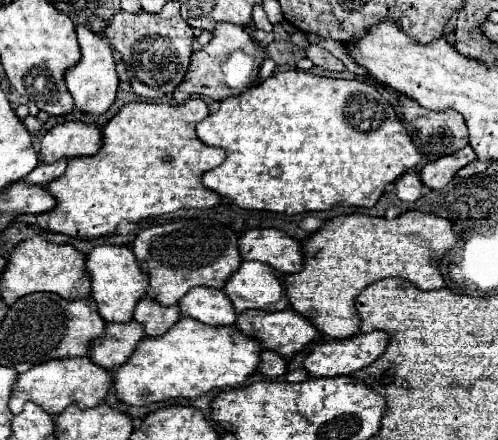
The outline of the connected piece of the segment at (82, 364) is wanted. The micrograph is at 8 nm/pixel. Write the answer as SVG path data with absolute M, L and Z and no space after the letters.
M88 356L86 358L60 358L60 360L50 360L46 364L36 364L28 372L20 374L14 384L14 392L12 392L8 406L12 414L20 414L26 402L34 402L42 406L48 414L56 416L74 402L82 408L98 406L106 398L110 386L112 386L112 370L96 366Z

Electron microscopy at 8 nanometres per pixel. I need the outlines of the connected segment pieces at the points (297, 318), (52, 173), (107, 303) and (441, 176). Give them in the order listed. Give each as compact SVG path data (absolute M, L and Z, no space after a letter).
M292 308L280 312L266 310L244 310L236 318L236 326L244 334L260 338L262 346L290 358L300 352L312 340L320 336L320 330L310 324L302 314L296 314Z
M58 162L58 164L54 164L54 166L50 166L50 164L38 164L38 168L24 178L24 182L26 182L26 184L46 186L50 180L62 176L64 170L66 170L66 164L62 164L62 162Z
M96 246L86 258L86 270L92 278L92 298L106 322L128 322L134 316L134 306L146 296L150 278L144 274L132 248L128 246Z
M464 146L460 152L456 154L450 154L450 156L442 156L440 160L436 162L428 162L422 170L420 170L420 178L422 182L428 186L428 188L434 188L434 190L440 190L444 188L452 178L454 174L466 166L468 162L476 160L476 152L472 150L472 146Z

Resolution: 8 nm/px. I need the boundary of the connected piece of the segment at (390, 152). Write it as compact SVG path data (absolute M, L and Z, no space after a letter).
M286 70L286 72L276 72L274 76L266 78L264 82L248 88L246 92L242 92L240 96L230 96L228 100L220 102L218 112L208 114L202 122L196 124L196 134L198 138L208 144L208 146L220 146L226 150L226 160L214 168L202 174L202 184L210 190L214 190L216 194L228 198L230 202L234 202L236 206L244 208L244 210L268 210L268 212L286 212L290 216L294 214L304 214L304 212L312 212L312 210L330 210L336 204L344 206L364 206L364 208L372 208L380 196L384 194L386 184L394 182L396 178L400 178L402 174L406 174L410 168L414 168L420 162L420 152L416 150L408 130L404 128L404 124L398 120L392 104L380 94L380 90L372 84L372 82L360 82L360 80L342 80L342 78L324 78L324 76L316 76L310 72L298 72L298 70Z

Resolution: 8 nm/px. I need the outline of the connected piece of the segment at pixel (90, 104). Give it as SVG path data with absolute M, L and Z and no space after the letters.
M78 26L76 32L78 32L82 58L76 66L66 70L66 74L64 74L66 88L68 88L68 92L74 100L74 110L100 116L112 106L112 102L116 98L116 88L118 88L118 74L116 74L116 68L114 68L112 50L110 50L110 44L106 42L106 38L90 32L88 28Z

